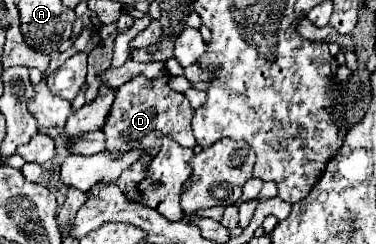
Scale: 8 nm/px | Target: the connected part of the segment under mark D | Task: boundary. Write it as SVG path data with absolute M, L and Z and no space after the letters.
M131 78L123 86L119 86L115 102L113 102L111 112L109 112L109 120L105 122L105 128L103 128L105 138L107 138L105 150L119 154L119 152L125 152L125 150L139 146L139 148L145 148L149 154L149 158L145 162L135 162L117 180L117 186L127 194L129 200L133 200L133 202L139 200L137 184L143 180L143 168L159 152L163 138L171 138L171 140L179 142L181 146L189 146L189 148L195 146L195 136L191 130L193 116L195 116L195 110L189 104L189 100L185 98L185 94L171 90L165 80Z

